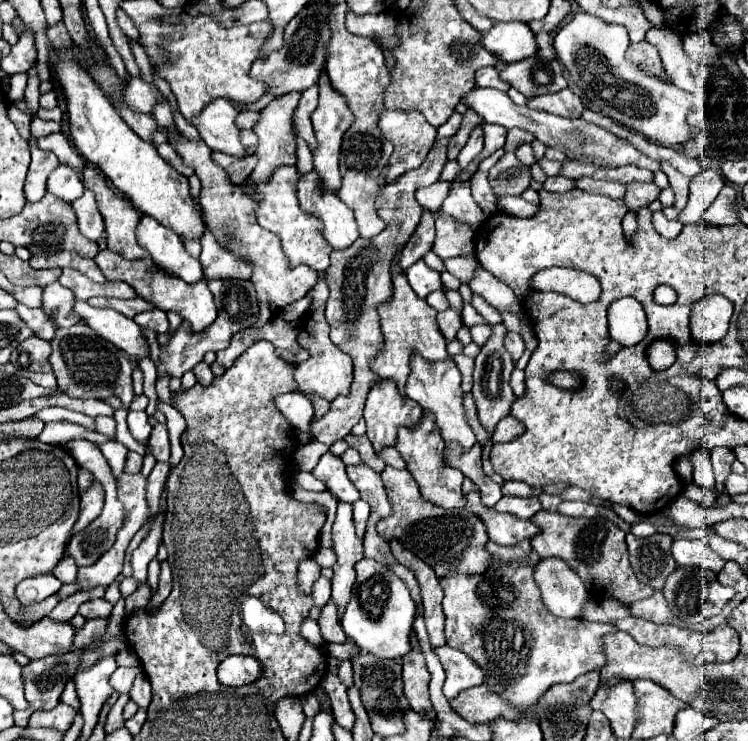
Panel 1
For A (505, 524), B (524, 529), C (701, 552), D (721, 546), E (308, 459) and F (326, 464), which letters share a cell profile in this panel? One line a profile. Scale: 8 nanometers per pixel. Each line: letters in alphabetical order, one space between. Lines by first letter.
A B
C
D
E
F

